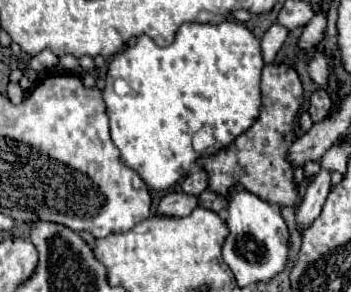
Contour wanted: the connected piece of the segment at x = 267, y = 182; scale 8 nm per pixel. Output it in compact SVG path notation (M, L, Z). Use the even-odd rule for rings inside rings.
M265 64L261 74L261 114L255 124L237 136L227 150L217 150L197 160L199 166L209 170L209 188L227 194L231 186L241 186L255 192L259 198L275 206L297 206L299 190L293 184L293 168L285 154L295 140L295 120L303 104L303 88L297 72L285 64Z

